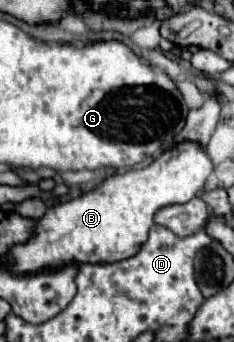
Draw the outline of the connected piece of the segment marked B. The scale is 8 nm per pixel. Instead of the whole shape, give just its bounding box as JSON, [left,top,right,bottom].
[16,142,214,270]

